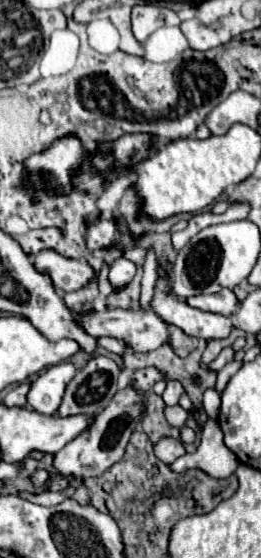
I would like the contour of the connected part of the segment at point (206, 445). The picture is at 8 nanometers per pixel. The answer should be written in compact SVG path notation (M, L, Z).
M215 419L205 421L203 437L197 451L179 457L171 469L185 473L189 469L201 469L213 479L227 479L239 467L239 459L223 443L223 431Z

